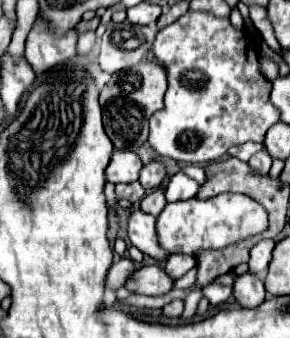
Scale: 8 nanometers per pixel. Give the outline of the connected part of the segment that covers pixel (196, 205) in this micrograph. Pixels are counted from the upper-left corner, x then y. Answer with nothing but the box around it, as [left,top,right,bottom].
[157,193,267,255]

